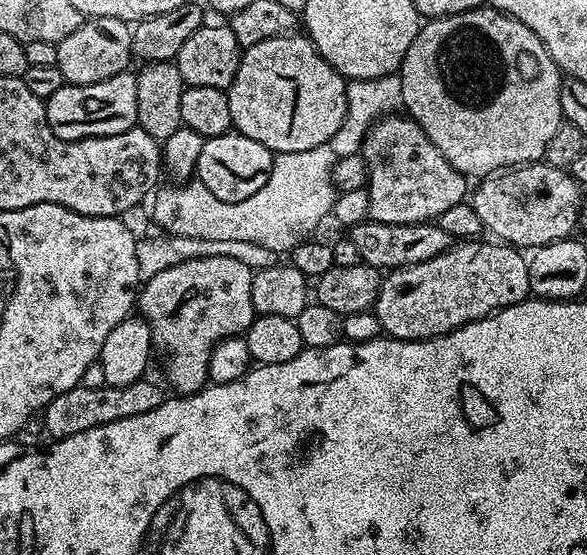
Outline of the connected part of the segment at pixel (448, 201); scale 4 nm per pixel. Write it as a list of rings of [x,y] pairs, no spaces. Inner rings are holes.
[[[404,114],[378,118],[365,135],[359,154],[369,166],[369,218],[375,221],[391,225],[427,223],[447,213],[451,205],[466,202],[466,176],[460,175],[420,125]]]

